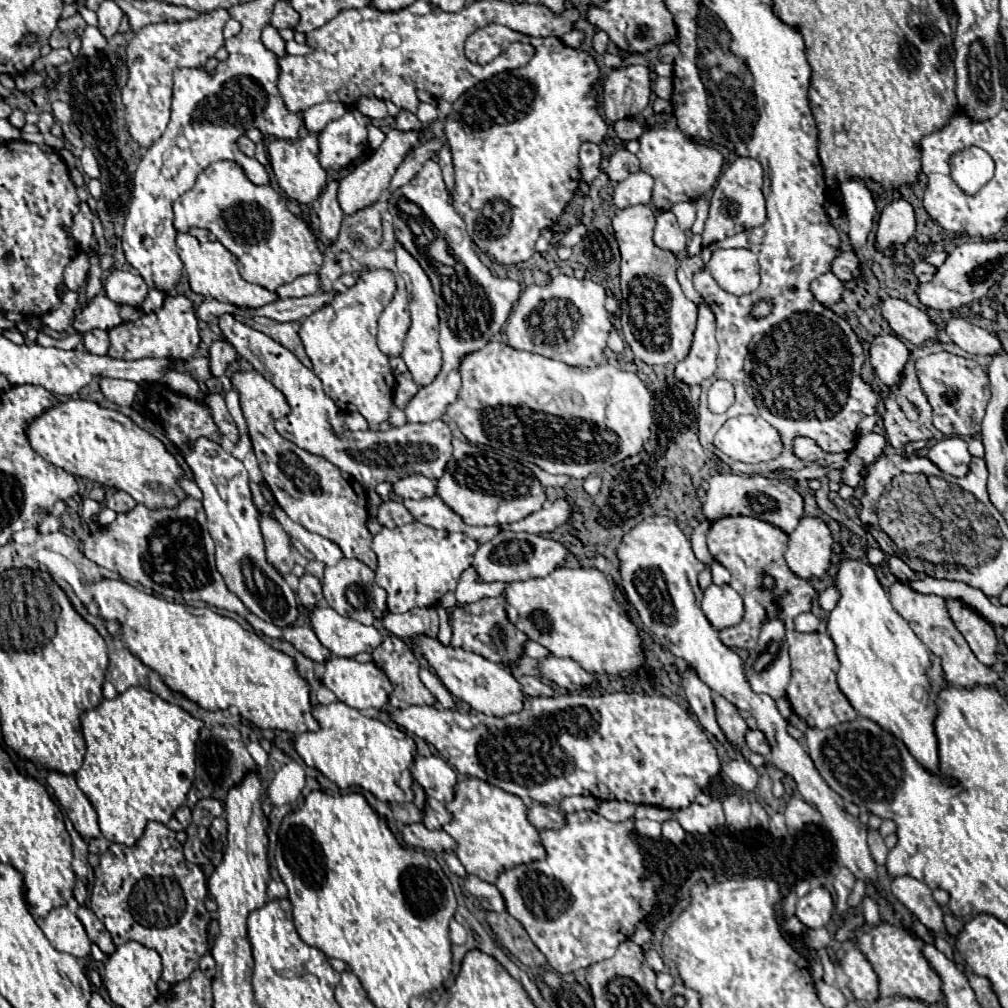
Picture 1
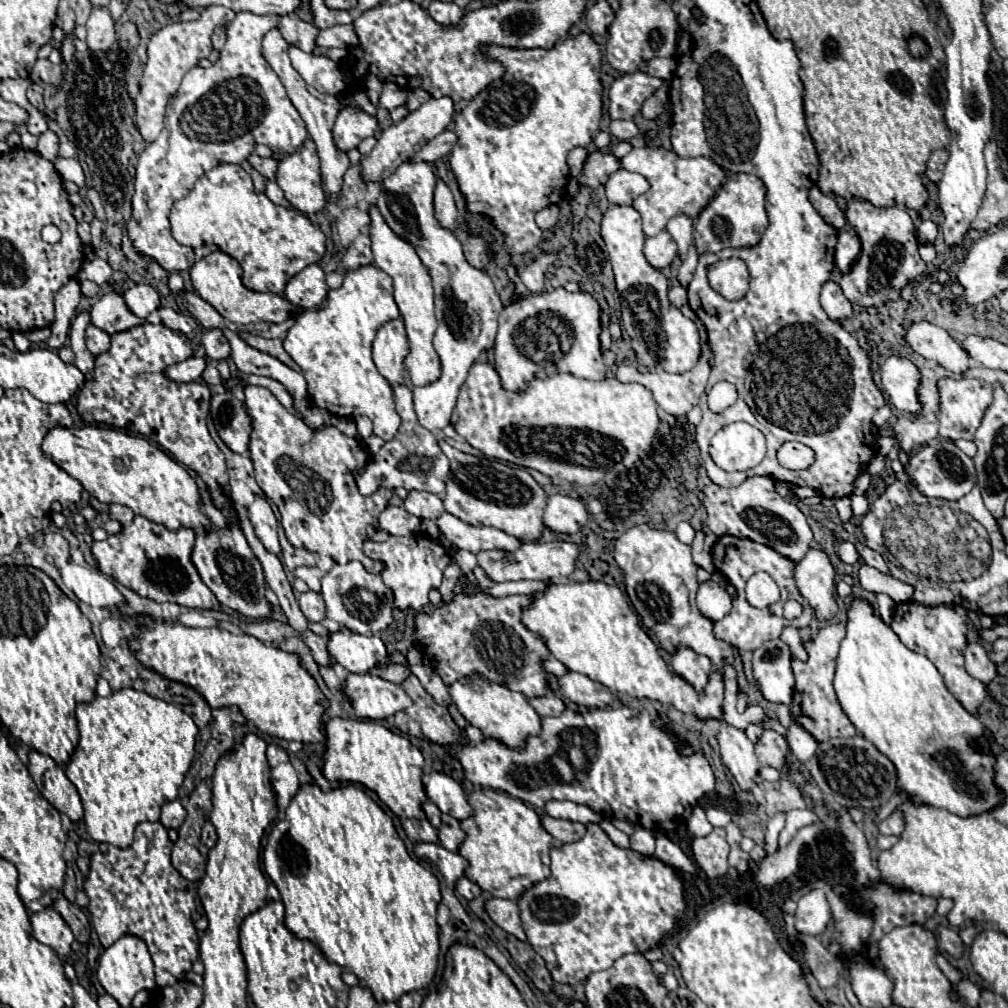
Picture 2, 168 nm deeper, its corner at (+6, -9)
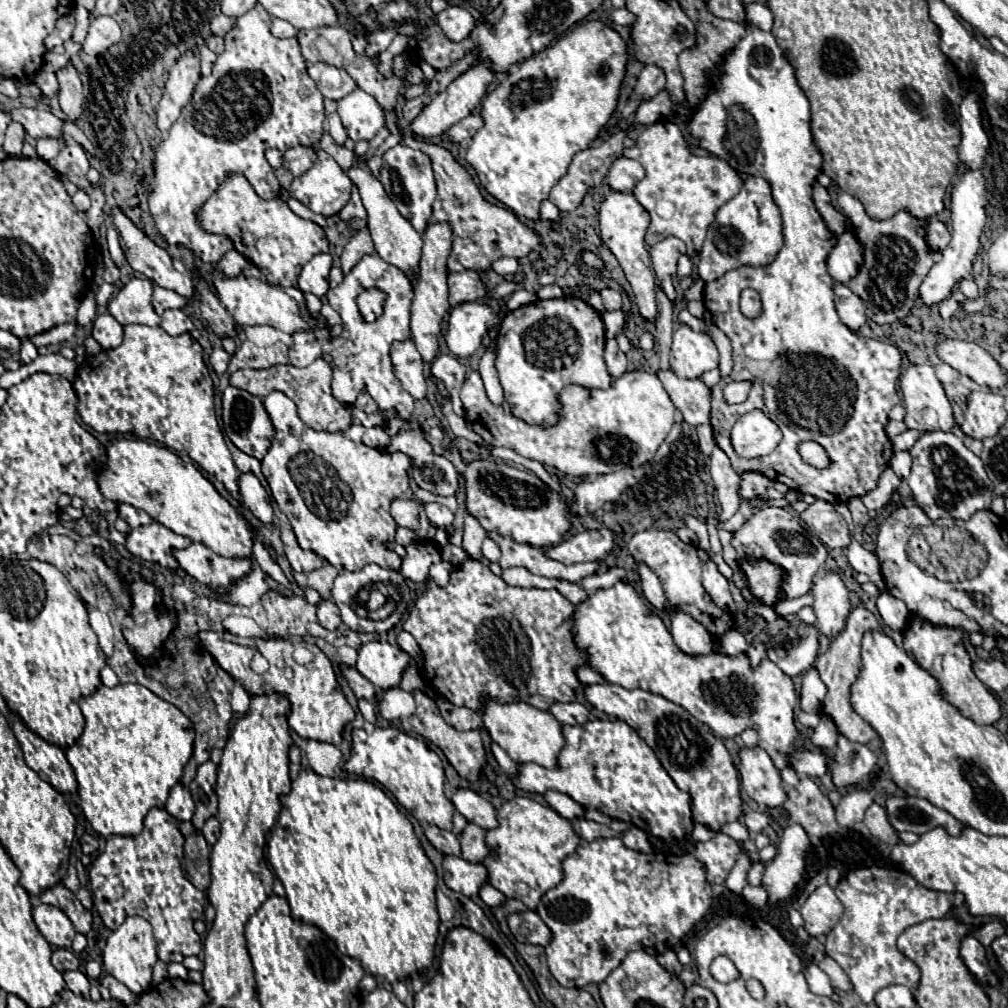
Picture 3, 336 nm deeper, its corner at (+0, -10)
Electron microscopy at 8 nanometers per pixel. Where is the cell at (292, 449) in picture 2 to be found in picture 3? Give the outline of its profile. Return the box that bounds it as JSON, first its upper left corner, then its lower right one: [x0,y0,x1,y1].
[261,391,409,571]

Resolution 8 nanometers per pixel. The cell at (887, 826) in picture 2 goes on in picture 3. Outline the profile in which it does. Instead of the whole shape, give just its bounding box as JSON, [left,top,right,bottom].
[887,797,961,835]

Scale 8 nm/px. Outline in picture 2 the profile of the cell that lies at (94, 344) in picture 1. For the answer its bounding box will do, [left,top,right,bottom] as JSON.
[87,324,111,356]

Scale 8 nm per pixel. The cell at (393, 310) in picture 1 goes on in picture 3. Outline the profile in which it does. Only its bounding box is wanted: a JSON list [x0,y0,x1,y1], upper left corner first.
[391,339,427,399]

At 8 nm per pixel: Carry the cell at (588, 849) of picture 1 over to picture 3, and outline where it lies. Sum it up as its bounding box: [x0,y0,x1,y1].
[537,833,739,987]

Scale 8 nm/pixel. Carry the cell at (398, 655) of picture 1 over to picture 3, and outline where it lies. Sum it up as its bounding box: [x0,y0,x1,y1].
[403,689,485,781]

